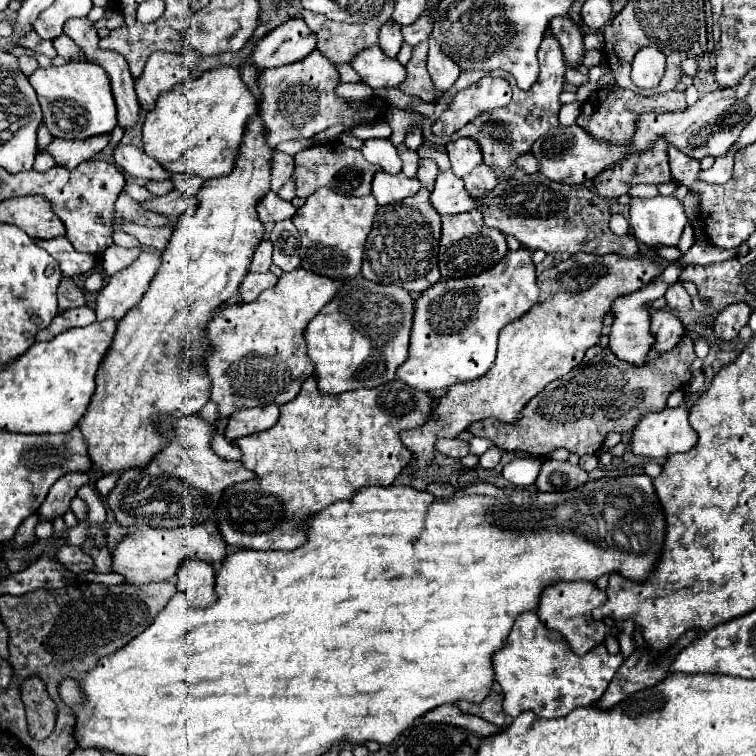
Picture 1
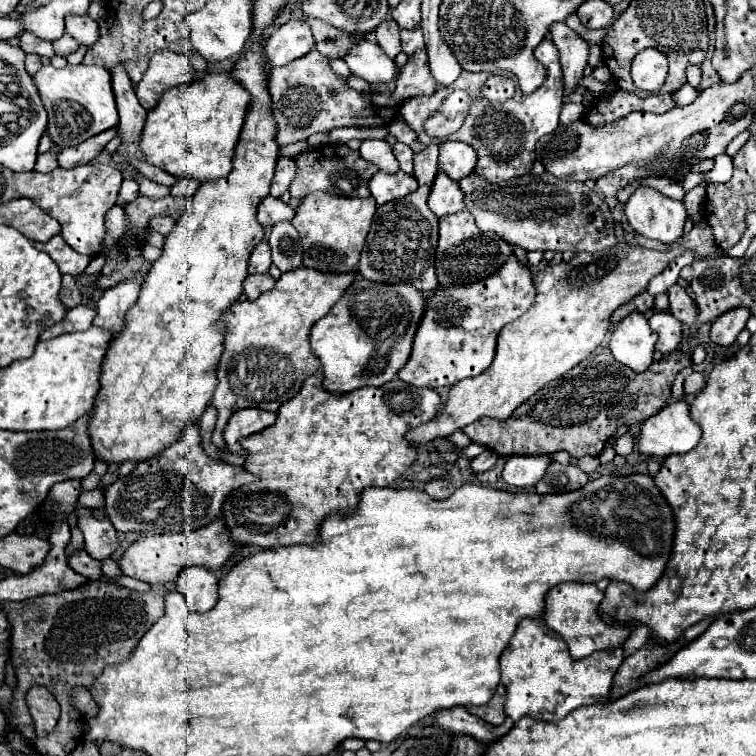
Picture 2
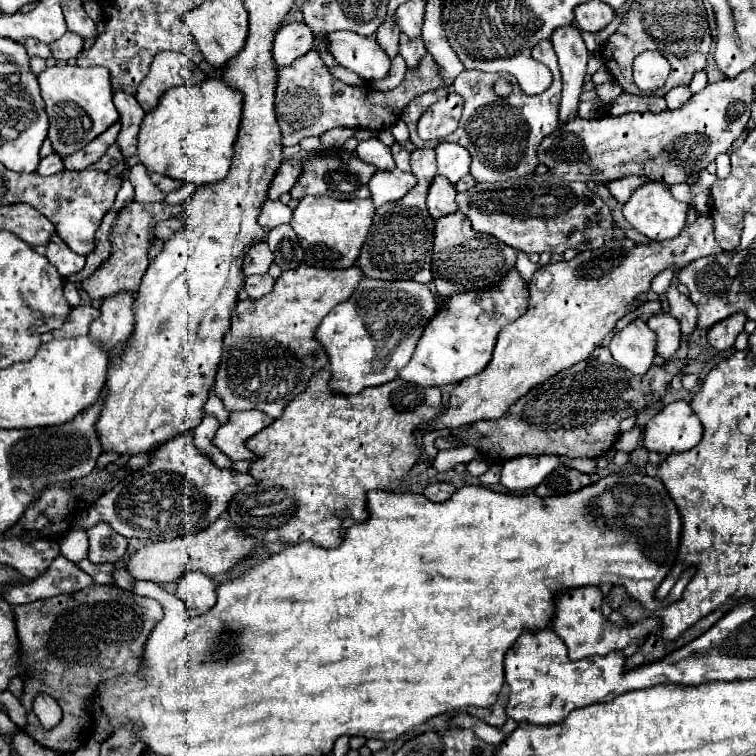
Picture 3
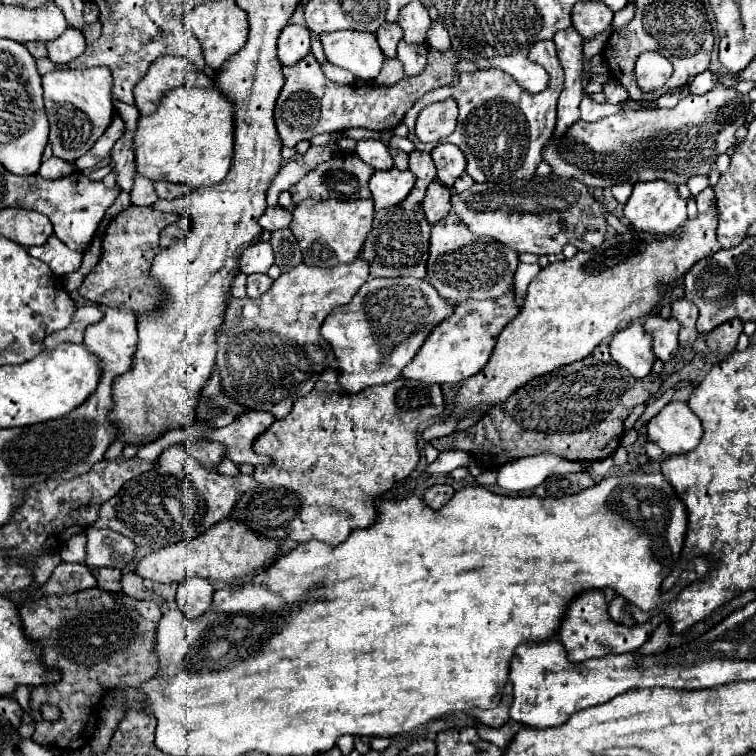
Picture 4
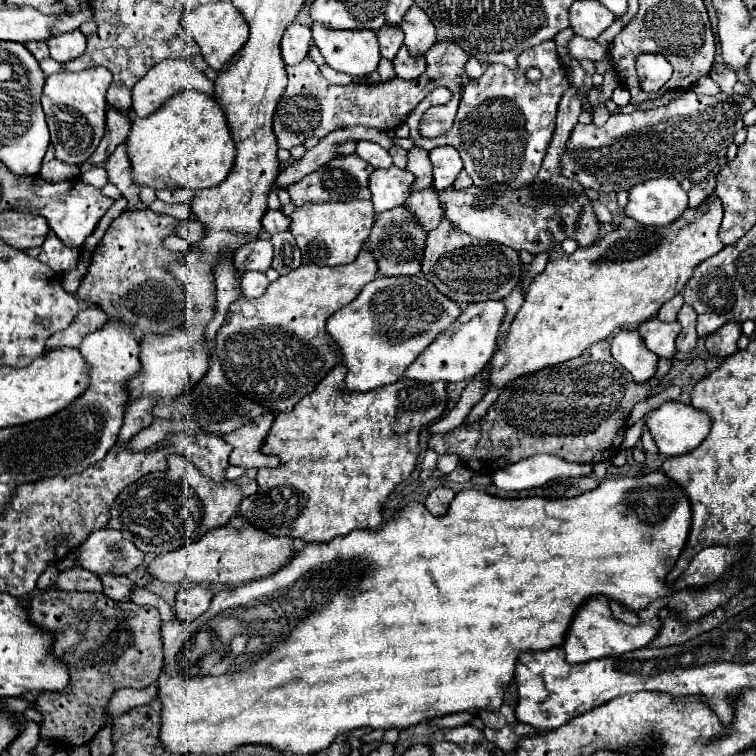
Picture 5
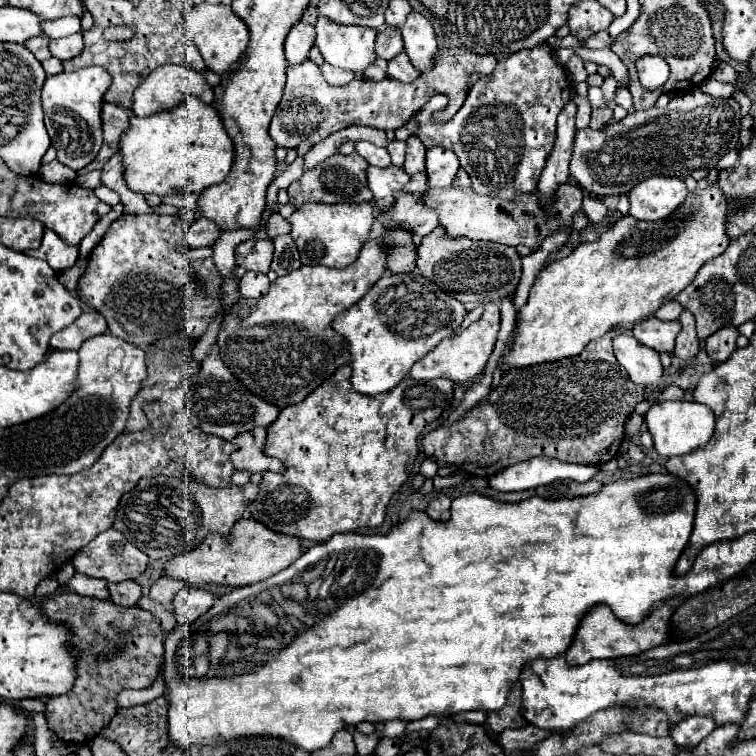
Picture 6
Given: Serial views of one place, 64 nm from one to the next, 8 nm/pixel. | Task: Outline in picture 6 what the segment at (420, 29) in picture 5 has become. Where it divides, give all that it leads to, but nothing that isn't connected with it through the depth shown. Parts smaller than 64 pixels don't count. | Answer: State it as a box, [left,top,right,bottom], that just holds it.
[400,12,438,72]

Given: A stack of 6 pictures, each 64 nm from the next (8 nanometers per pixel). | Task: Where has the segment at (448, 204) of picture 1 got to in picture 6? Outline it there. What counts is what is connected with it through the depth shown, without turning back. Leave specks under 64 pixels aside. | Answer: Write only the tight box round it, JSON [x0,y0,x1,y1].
[380,192,438,236]

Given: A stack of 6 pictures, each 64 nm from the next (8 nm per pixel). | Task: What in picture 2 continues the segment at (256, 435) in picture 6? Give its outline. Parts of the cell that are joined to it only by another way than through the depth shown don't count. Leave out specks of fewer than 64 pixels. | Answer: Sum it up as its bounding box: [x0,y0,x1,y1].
[224,408,276,454]

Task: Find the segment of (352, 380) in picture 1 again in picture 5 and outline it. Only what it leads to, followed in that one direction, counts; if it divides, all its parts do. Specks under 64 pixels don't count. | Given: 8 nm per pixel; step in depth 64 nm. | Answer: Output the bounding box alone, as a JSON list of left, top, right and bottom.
[326,276,460,392]

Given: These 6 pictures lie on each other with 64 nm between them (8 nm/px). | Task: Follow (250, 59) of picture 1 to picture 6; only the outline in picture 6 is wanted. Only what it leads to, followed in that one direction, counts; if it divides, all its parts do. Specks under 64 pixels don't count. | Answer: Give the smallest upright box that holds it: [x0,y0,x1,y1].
[284,22,316,64]

